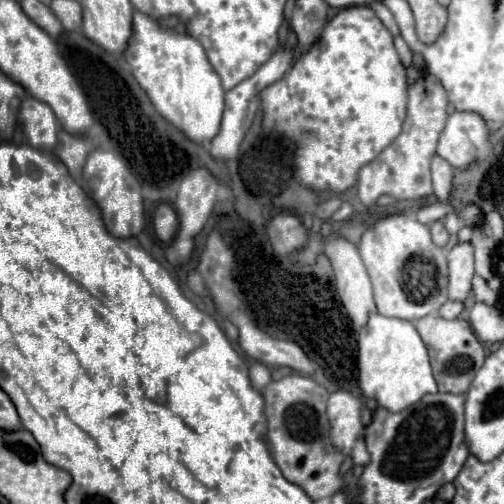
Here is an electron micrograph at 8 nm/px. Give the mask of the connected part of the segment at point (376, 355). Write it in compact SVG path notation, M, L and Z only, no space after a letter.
M371 314L369 324L359 330L357 362L361 392L367 398L377 400L377 404L389 412L401 412L403 408L419 402L425 394L437 392L427 348L413 322Z

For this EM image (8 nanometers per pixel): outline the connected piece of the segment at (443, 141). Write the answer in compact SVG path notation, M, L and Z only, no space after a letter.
M453 112L439 136L437 154L455 170L465 170L469 164L491 152L491 138L493 134L481 116L471 112Z

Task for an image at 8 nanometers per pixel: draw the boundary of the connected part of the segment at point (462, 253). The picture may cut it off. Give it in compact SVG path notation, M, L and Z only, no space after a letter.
M469 242L455 244L449 254L449 288L447 294L451 300L465 302L467 294L471 292L471 278L475 274L473 270L473 246Z

